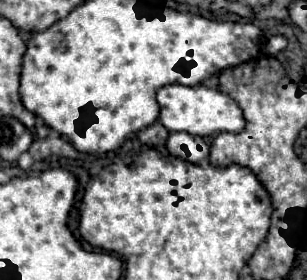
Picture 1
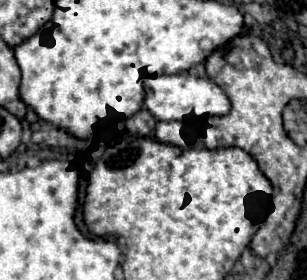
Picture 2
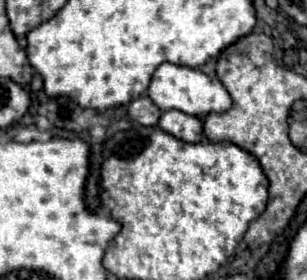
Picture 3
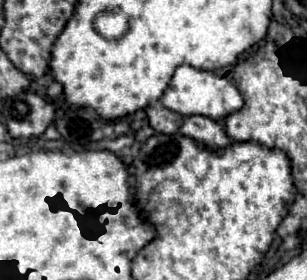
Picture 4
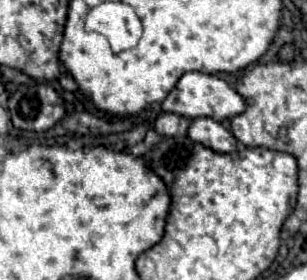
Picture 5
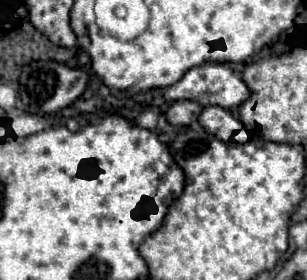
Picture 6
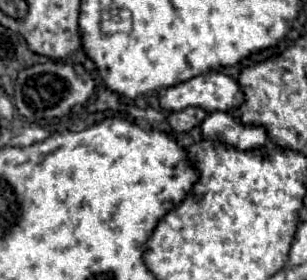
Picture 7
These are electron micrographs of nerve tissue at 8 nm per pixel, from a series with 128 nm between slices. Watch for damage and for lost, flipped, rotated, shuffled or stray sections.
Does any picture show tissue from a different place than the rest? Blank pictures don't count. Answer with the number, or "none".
none

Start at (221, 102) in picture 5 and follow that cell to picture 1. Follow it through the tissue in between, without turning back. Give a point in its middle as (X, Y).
(197, 110)

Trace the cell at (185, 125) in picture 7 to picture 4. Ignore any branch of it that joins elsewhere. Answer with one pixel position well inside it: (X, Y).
(162, 120)

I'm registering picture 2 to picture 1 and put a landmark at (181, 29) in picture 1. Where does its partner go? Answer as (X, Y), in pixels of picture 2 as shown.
(160, 20)

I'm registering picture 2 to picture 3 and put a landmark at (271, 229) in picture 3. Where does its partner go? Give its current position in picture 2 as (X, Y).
(283, 222)

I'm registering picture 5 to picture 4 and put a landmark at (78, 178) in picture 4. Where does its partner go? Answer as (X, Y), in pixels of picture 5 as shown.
(77, 182)

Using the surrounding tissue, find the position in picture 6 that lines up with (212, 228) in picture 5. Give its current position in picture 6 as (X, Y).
(214, 219)

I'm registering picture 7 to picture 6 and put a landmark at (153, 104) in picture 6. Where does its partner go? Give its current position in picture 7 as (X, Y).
(148, 114)

